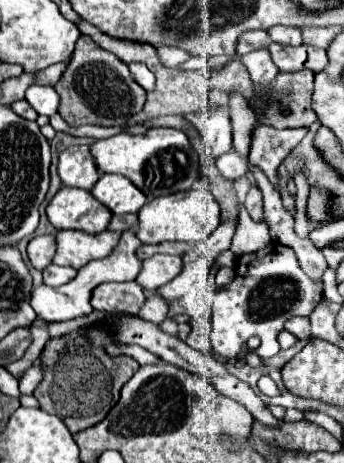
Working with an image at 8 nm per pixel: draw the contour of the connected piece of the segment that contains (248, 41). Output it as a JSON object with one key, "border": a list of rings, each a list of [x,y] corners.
{"border":[[[264,30],[244,32],[244,34],[240,34],[240,38],[238,38],[236,54],[242,56],[242,54],[248,54],[250,50],[256,50],[256,48],[260,48],[260,46],[266,46],[266,40],[268,40],[268,34],[266,34]]]}

